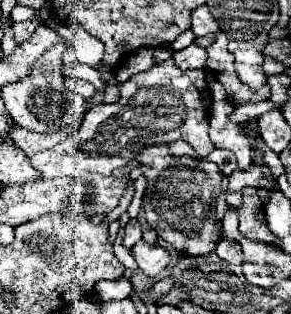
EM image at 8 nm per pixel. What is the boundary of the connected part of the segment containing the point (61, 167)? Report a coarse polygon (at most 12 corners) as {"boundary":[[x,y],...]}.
{"boundary":[[172,59],[30,157],[46,179],[110,175],[178,139],[198,157],[212,97]]}

